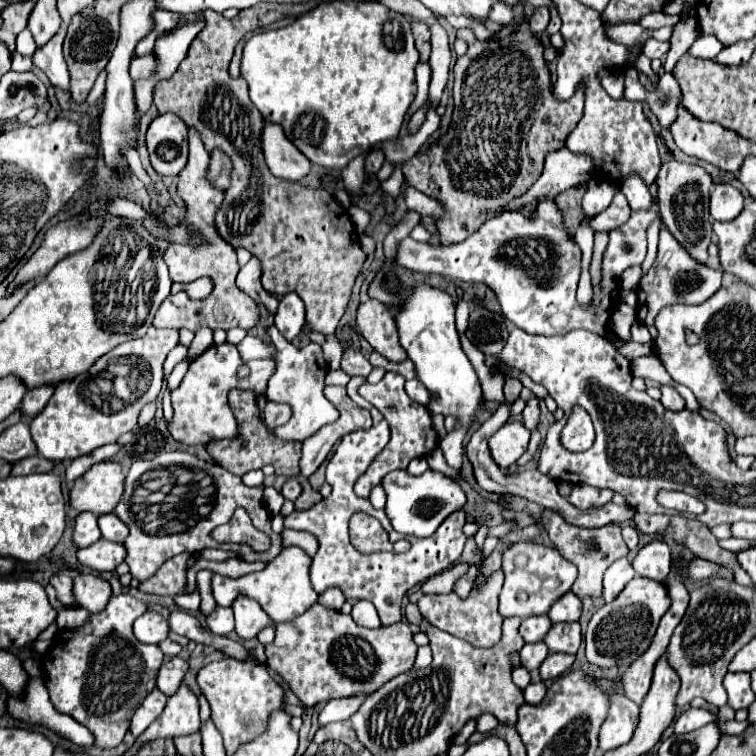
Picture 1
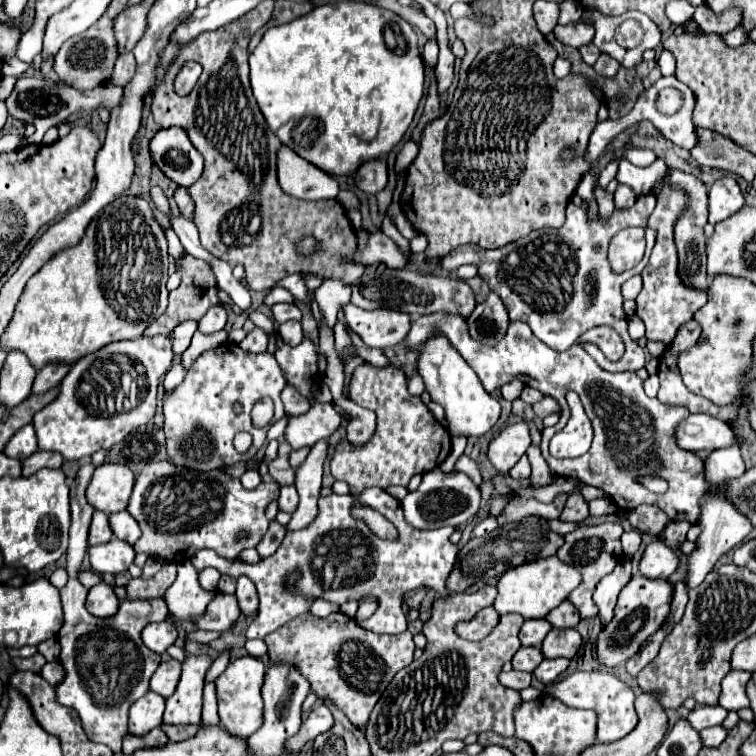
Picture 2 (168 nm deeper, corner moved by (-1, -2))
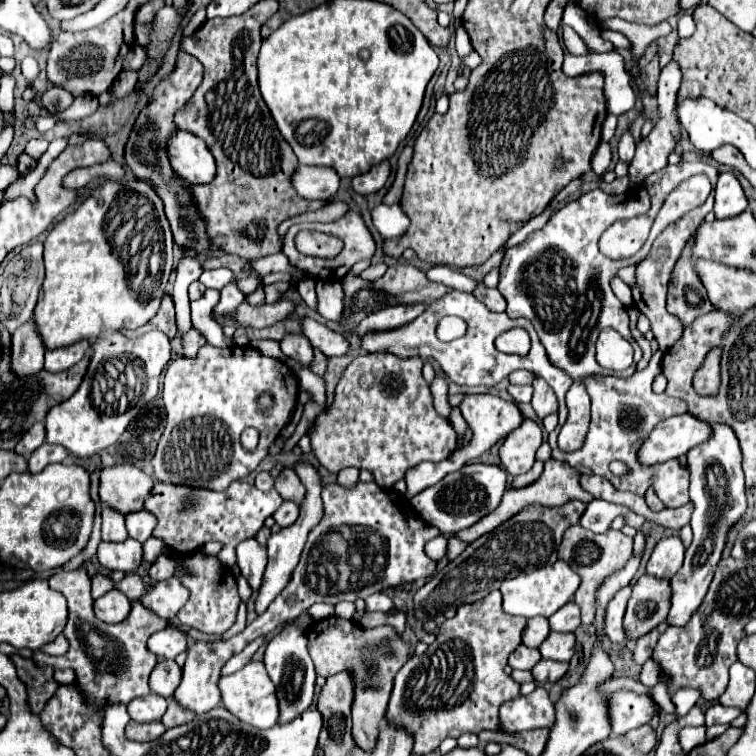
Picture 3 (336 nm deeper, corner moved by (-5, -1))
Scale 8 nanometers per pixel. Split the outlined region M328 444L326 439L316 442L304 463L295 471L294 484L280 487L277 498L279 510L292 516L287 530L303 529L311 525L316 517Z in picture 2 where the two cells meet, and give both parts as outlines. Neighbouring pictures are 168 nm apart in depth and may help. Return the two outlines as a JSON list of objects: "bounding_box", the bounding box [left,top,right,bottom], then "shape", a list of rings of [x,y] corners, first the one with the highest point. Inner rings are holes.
[{"bounding_box":[287,439,328,530],"shape":[[[322,439],[311,447],[303,464],[295,471],[294,487],[298,491],[299,503],[292,519],[287,524],[287,530],[299,530],[308,525],[317,514],[317,502],[321,490],[322,472],[326,454],[328,454],[328,440]]]},{"bounding_box":[277,485,299,514],"shape":[[[294,485],[281,486],[277,501],[280,511],[293,514],[299,503],[299,495],[296,487]]]}]

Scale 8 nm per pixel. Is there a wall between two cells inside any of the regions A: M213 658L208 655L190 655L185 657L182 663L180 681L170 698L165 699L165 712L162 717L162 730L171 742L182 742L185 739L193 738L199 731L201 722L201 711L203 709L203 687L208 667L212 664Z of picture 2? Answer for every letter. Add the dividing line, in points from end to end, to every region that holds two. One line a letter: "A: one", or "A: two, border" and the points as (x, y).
A: two, border (163, 724), (181, 725), (198, 725)

